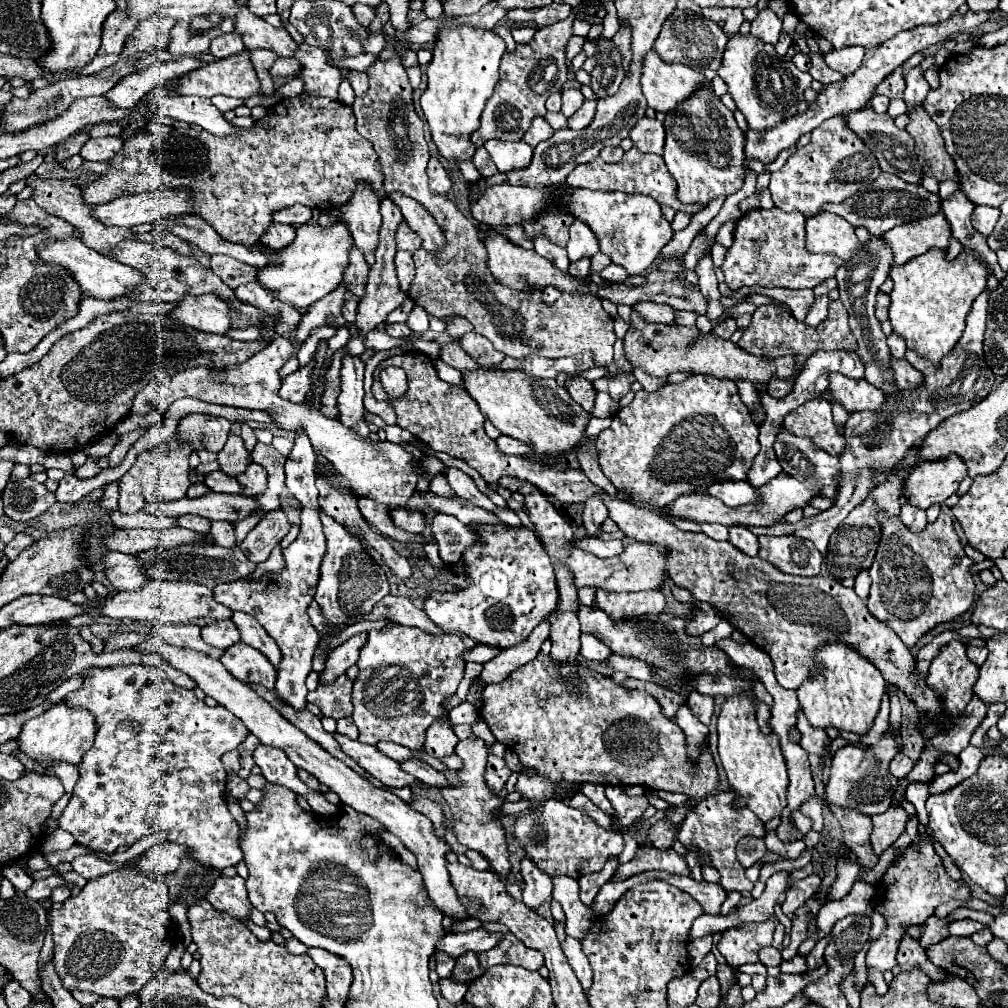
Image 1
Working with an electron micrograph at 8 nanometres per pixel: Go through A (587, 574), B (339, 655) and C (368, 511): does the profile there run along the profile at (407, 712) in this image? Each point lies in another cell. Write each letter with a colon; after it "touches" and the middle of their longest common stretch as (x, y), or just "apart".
A: apart
B: touches (362, 648)
C: apart

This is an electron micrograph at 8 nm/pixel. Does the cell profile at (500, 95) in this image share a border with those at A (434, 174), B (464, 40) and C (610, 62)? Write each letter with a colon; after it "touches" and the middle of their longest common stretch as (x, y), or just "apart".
A: apart
B: touches (487, 101)
C: apart

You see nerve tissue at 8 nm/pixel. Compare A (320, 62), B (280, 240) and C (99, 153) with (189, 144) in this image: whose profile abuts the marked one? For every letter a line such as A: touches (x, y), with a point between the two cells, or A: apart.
A: touches (319, 96)
B: touches (264, 232)
C: touches (119, 151)

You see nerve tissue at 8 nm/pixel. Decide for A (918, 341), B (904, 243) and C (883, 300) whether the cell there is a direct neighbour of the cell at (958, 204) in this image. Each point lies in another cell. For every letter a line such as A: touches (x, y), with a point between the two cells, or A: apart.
A: touches (983, 263)
B: touches (947, 222)
C: apart

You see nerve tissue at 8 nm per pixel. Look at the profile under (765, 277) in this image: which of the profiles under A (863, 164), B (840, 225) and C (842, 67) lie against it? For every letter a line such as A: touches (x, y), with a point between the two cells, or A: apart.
A: touches (791, 211)
B: touches (816, 252)
C: apart

